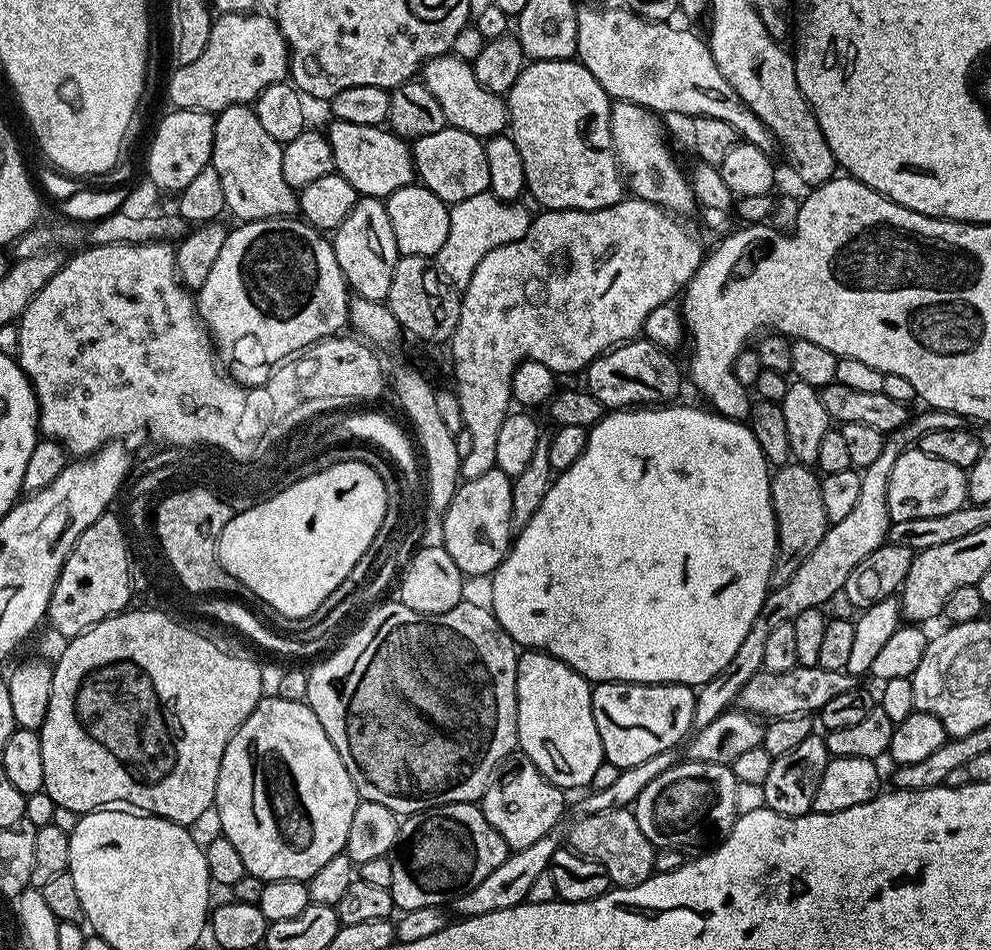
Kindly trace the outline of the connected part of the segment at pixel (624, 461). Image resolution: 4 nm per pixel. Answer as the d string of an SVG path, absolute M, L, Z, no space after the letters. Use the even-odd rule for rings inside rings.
M648 406L643 410L612 410L593 424L586 450L574 466L559 473L548 486L542 506L519 529L508 554L490 577L490 611L517 645L547 652L589 682L626 684L687 684L699 686L714 678L742 646L758 610L762 610L776 568L776 515L772 509L770 465L747 423L728 420L715 411L677 406Z

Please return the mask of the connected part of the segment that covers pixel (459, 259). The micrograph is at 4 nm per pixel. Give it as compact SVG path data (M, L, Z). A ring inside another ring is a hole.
M491 190L451 205L450 234L446 234L446 242L442 242L442 250L438 250L434 259L437 268L456 289L463 290L468 285L474 270L478 270L478 262L482 262L490 250L506 246L530 230L533 213L527 212L522 205L520 202L500 200Z

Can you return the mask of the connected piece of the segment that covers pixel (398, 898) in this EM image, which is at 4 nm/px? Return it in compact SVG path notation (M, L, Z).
M479 803L441 804L439 808L405 815L400 821L398 838L390 853L394 870L392 903L401 913L418 910L419 907L447 905L456 897L466 894L466 890L472 890L484 882L509 855L508 843L502 834L498 834L498 830L494 830L494 826L490 826L490 822L486 822L484 809Z

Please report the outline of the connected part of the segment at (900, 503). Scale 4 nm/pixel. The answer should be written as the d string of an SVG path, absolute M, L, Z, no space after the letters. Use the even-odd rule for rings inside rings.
M919 446L905 450L894 462L888 479L888 518L892 524L910 522L910 518L938 518L938 514L950 514L965 507L968 500L968 472L942 462L942 458L930 458Z

